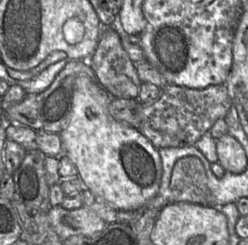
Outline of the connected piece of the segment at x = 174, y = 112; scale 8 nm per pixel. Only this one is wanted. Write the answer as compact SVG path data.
M226 84L211 85L204 89L167 85L154 103L142 105L138 130L157 149L194 146L218 119L224 119L232 106Z

